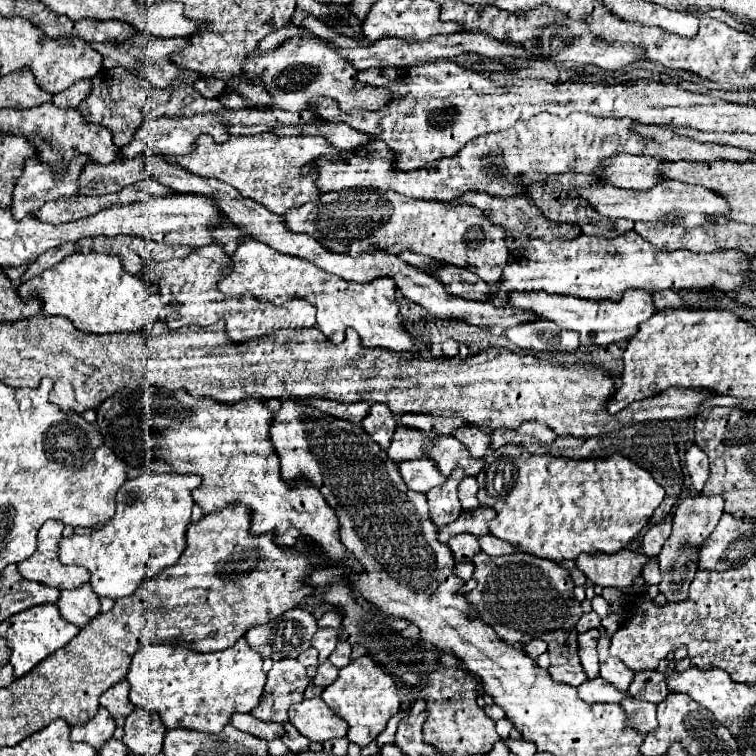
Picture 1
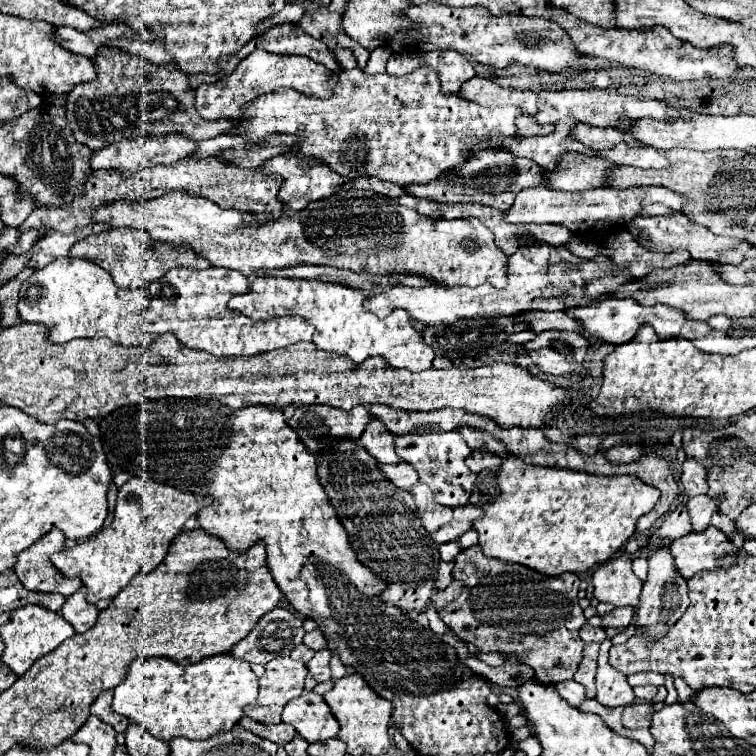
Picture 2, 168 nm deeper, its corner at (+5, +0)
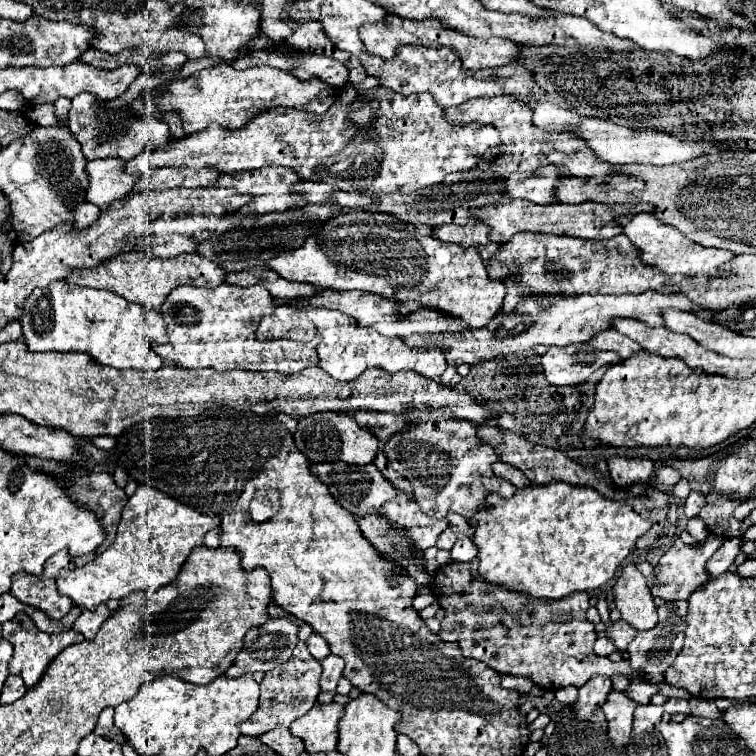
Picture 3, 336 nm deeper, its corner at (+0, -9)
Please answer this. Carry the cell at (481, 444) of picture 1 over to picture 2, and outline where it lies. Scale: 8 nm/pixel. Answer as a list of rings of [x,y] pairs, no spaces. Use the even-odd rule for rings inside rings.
[[[476,449],[470,453],[470,457],[466,459],[466,465],[470,467],[470,471],[478,473],[482,469],[494,469],[494,467],[500,467],[500,457],[496,457],[494,453],[488,453],[484,449]]]

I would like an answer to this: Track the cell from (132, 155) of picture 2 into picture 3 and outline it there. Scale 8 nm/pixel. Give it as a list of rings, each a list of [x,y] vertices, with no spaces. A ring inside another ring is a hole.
[[[105,158],[105,160],[93,160],[85,166],[87,172],[87,192],[85,200],[103,208],[103,204],[111,204],[113,200],[123,198],[131,192],[139,176],[129,176],[123,172],[121,160]]]

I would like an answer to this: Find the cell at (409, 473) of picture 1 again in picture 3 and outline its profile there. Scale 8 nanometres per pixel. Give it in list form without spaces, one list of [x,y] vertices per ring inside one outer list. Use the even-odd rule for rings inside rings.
[[[321,462],[321,464],[311,464],[313,476],[317,476],[333,494],[337,504],[341,504],[345,510],[349,510],[355,516],[365,516],[371,510],[379,510],[387,500],[395,498],[399,492],[381,476],[381,472],[373,466],[353,466],[345,462]]]

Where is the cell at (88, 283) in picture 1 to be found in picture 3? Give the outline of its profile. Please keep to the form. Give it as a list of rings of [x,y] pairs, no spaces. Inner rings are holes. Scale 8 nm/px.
[[[57,280],[53,284],[49,284],[47,288],[37,288],[25,302],[25,314],[21,318],[21,328],[23,328],[23,336],[25,336],[25,344],[29,350],[57,350],[57,352],[85,352],[89,354],[97,364],[103,364],[103,366],[111,366],[111,368],[119,368],[119,370],[125,370],[125,368],[139,368],[139,370],[159,370],[163,366],[163,360],[157,356],[157,352],[153,349],[156,345],[165,345],[165,343],[156,343],[155,341],[164,340],[167,335],[167,325],[165,318],[155,312],[155,310],[147,310],[139,304],[133,304],[109,290],[97,290],[97,288],[81,288],[81,286],[73,286],[73,284],[67,284],[63,280]]]

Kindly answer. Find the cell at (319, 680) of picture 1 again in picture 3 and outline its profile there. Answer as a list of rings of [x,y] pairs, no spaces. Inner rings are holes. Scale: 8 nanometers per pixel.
[[[329,654],[325,660],[321,660],[323,666],[323,674],[321,674],[321,690],[329,690],[333,692],[337,688],[337,682],[341,678],[341,672],[345,668],[345,662],[341,660],[341,656]]]

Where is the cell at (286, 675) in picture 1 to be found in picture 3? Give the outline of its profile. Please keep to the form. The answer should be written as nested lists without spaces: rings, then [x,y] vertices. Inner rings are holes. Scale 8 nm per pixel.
[[[291,658],[287,660],[285,664],[279,664],[277,668],[265,672],[263,680],[261,680],[261,696],[259,696],[259,708],[255,710],[255,714],[245,720],[239,728],[241,728],[241,734],[249,734],[253,738],[273,730],[275,726],[289,726],[295,718],[307,714],[313,704],[317,702],[317,696],[321,692],[319,688],[319,676],[321,676],[321,664],[317,660],[297,660],[297,658]]]

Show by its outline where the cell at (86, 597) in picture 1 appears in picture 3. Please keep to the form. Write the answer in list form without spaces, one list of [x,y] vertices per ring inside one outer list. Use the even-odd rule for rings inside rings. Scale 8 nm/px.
[[[99,604],[93,612],[83,610],[83,612],[81,612],[81,616],[75,620],[73,630],[81,632],[81,634],[85,636],[85,640],[91,640],[91,638],[97,634],[97,630],[101,628],[103,620],[105,620],[105,618],[109,618],[109,614],[111,614],[111,612],[107,610],[107,606],[105,606],[105,604]]]

